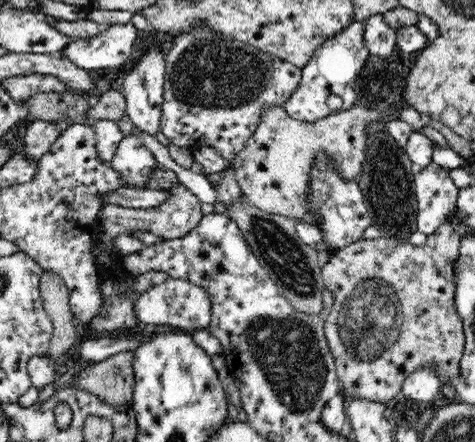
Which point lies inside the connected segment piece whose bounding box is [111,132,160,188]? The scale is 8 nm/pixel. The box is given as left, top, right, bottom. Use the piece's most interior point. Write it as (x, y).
(133, 159)

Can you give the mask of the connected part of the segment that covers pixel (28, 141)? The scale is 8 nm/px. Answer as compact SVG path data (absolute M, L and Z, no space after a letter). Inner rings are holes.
M36 119L30 122L21 141L26 162L38 163L40 158L50 151L61 131L60 127L54 126L51 121Z

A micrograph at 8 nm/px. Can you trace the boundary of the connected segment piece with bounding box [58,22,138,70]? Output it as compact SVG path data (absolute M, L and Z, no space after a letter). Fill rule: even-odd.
M132 22L112 25L98 37L68 43L58 57L72 61L78 68L116 69L130 58L137 31Z

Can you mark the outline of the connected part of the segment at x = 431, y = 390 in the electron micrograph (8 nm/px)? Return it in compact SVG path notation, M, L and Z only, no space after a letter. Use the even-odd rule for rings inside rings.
M433 368L414 370L404 380L401 386L402 396L407 402L422 402L430 404L434 396L441 392L443 384L433 372Z

